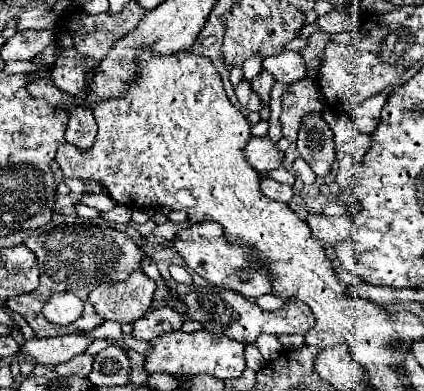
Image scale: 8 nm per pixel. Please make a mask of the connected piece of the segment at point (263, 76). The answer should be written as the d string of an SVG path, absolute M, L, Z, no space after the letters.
M263 69L257 77L251 79L251 87L261 97L263 105L269 105L269 93L271 93L273 85L275 85L275 77L267 69Z

